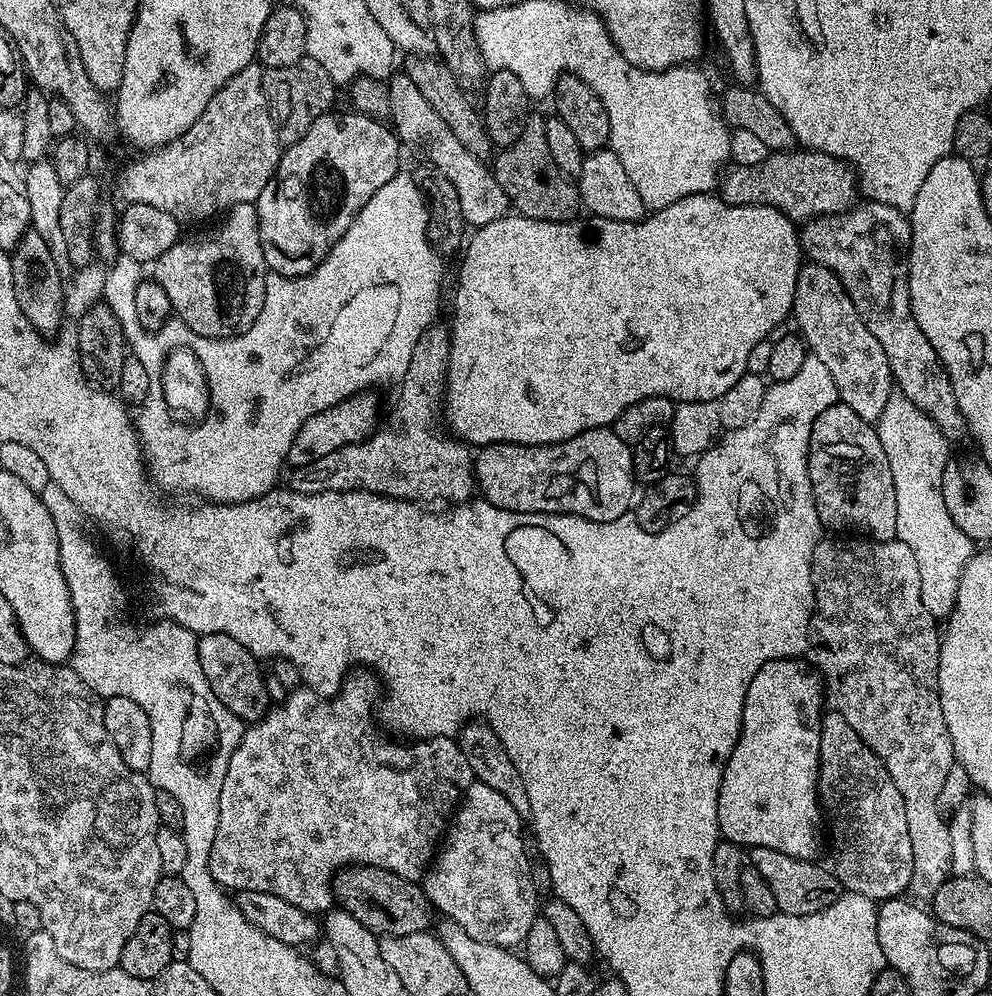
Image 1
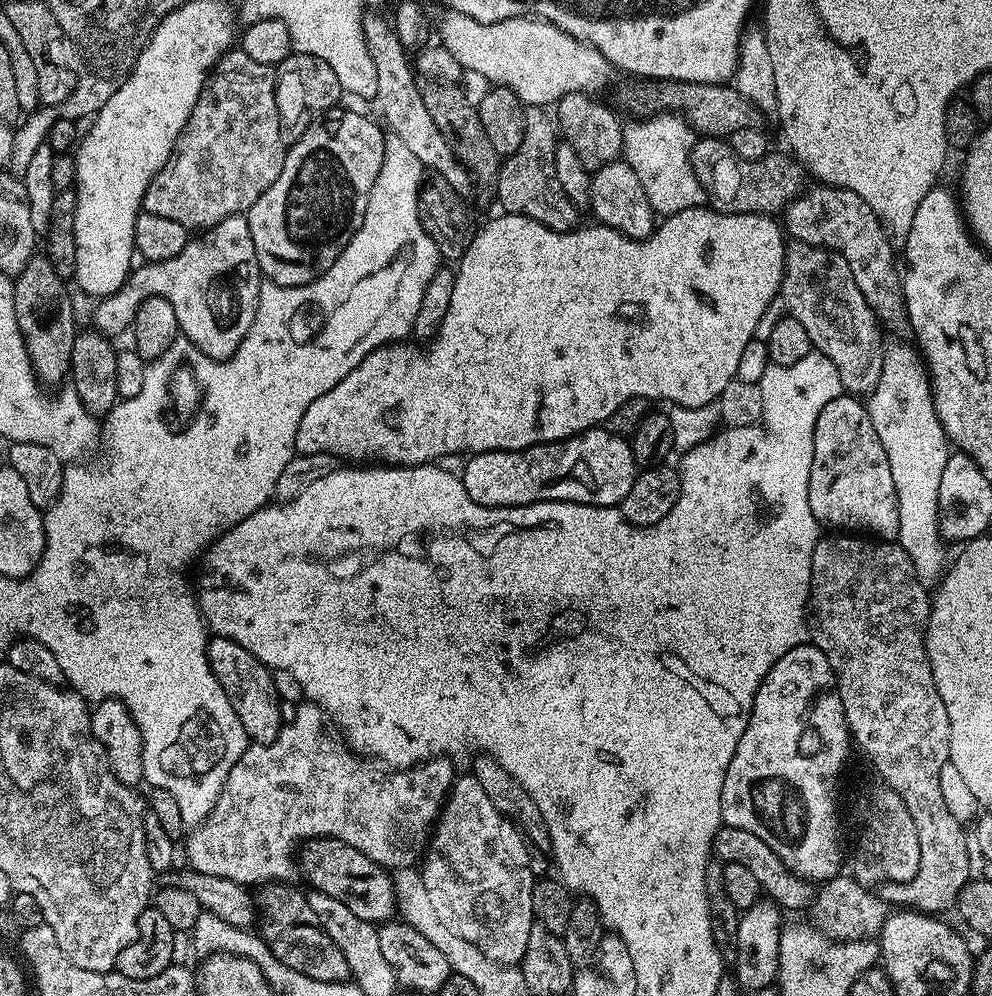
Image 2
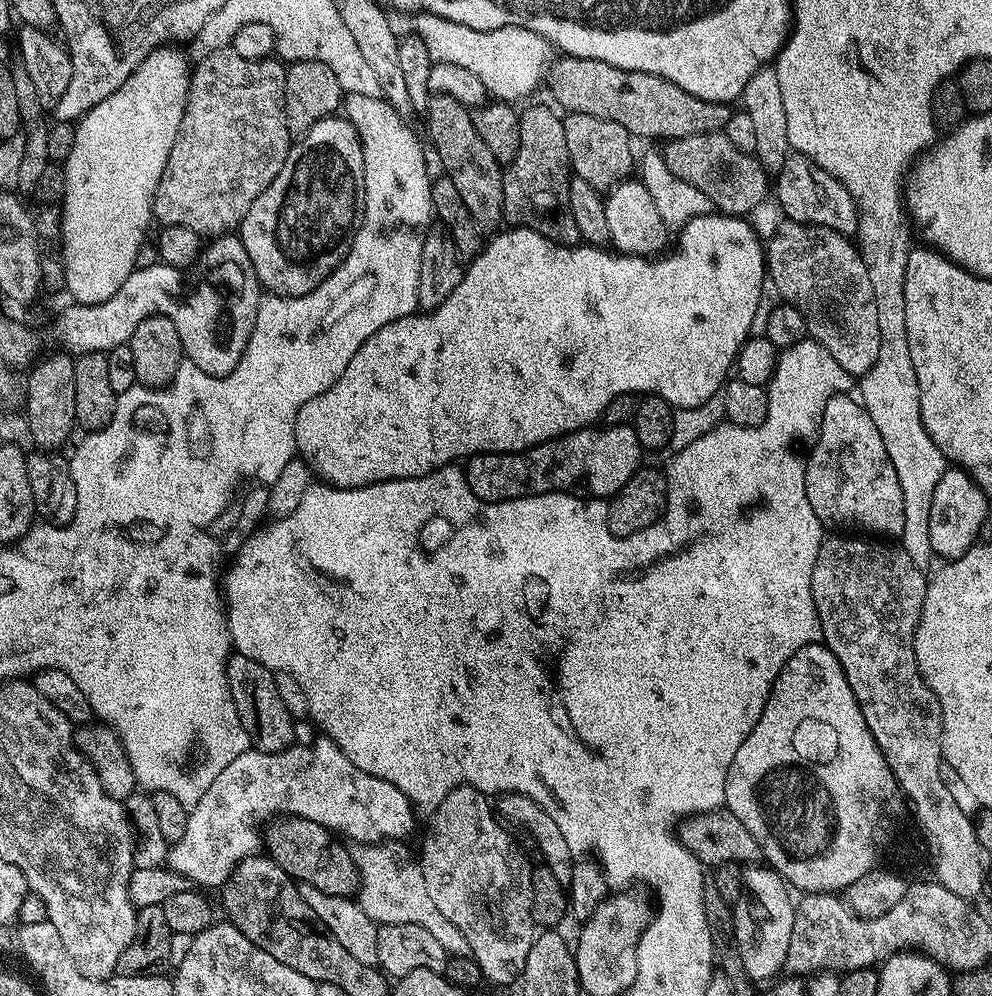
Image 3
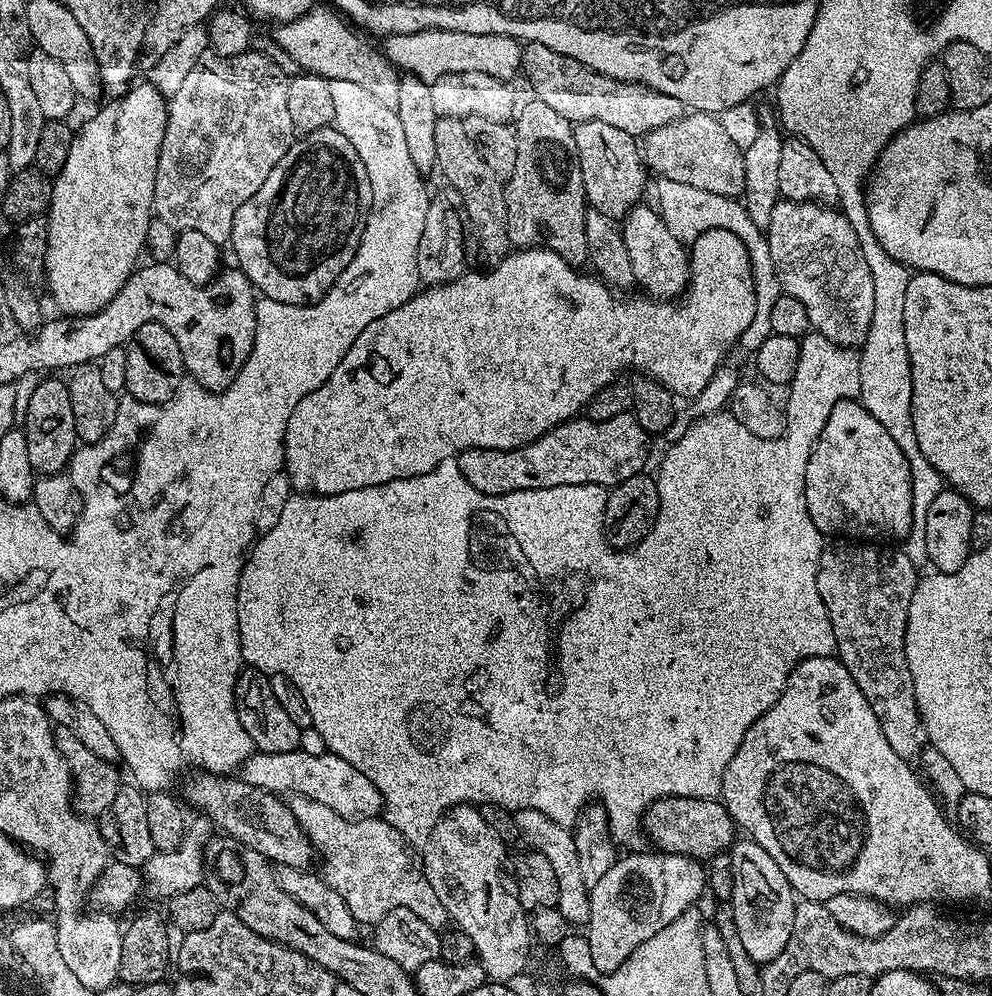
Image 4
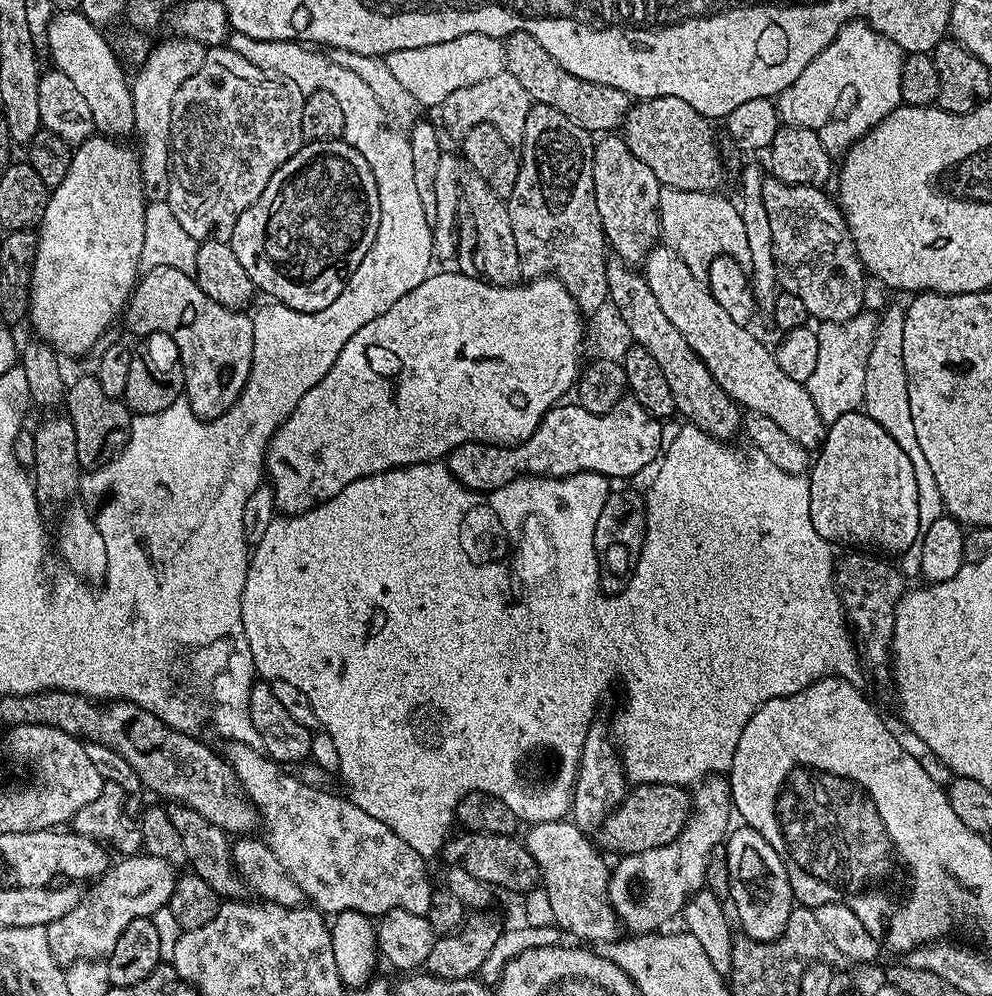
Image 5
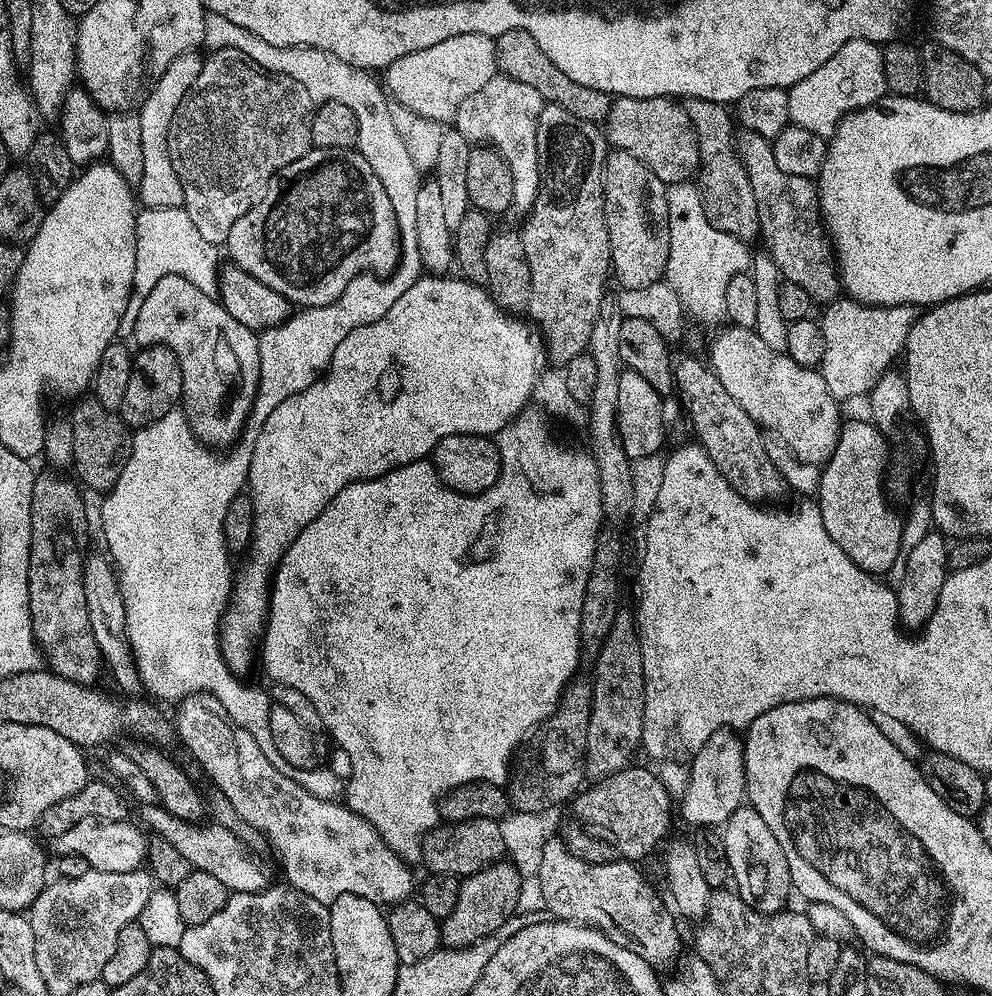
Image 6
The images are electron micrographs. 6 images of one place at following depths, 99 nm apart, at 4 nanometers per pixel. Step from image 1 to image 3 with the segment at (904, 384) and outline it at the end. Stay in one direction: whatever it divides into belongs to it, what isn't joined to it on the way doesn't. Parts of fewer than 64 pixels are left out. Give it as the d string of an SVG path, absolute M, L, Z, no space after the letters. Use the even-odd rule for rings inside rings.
M790 154L782 166L782 170L774 176L774 200L780 203L780 208L787 219L799 224L813 224L841 232L843 236L855 237L858 232L858 209L856 200L822 166L818 166L810 158L799 154Z

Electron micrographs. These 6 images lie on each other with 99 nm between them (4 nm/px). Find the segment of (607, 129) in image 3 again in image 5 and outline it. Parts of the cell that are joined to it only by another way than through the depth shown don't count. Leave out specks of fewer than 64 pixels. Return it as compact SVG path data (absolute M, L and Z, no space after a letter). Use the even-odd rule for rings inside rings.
M604 134L595 141L592 149L594 162L594 194L598 202L598 218L602 218L602 230L609 249L612 248L619 259L633 266L643 265L648 251L656 247L661 239L660 211L660 179L642 162L642 158L634 158L630 154L630 146L626 146L623 135Z

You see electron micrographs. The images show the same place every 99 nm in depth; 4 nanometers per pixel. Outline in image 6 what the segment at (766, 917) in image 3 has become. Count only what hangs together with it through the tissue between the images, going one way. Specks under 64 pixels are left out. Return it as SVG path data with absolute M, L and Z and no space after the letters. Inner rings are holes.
M742 806L730 814L722 826L726 858L730 862L730 880L734 890L756 912L773 916L789 907L788 895L793 895L790 866L786 866L786 854L778 846L778 838L766 826L762 816L751 806Z

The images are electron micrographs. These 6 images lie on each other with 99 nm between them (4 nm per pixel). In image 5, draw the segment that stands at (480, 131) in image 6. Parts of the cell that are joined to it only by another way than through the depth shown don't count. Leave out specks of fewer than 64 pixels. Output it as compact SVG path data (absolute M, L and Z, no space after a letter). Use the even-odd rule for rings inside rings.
M505 70L494 74L494 78L486 78L486 82L454 90L454 94L450 94L438 105L439 123L447 135L449 132L456 138L463 138L474 126L489 124L498 130L498 134L502 134L502 138L506 138L506 142L519 146L524 142L526 114L530 114L533 103L532 97L522 87L522 82L518 82L518 78Z

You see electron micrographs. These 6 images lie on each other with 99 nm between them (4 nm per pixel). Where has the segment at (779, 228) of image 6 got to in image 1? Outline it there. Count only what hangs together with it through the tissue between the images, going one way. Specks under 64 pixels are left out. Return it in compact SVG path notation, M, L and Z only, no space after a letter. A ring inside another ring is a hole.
M804 262L800 265L798 282L794 286L794 302L791 315L796 316L796 324L799 335L803 336L805 344L811 355L818 358L818 362L826 365L830 370L830 378L834 378L834 386L838 386L840 395L839 403L850 406L858 418L875 422L880 417L882 410L886 408L886 402L894 394L894 381L892 371L886 358L886 350L882 350L882 342L870 334L870 330L862 322L854 302L844 292L842 282L829 268L821 264Z

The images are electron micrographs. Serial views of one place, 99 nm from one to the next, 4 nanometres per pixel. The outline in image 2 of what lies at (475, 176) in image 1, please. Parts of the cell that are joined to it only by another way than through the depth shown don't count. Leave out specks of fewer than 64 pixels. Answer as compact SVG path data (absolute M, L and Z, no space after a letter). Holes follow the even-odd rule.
M365 15L364 37L366 50L370 50L370 58L374 61L374 70L378 73L378 90L375 103L380 104L380 112L384 115L383 123L391 135L402 138L406 147L418 157L418 162L424 164L430 172L442 174L450 186L462 197L469 195L468 191L474 188L474 181L464 167L458 162L450 146L446 146L446 138L434 126L426 106L422 106L422 94L418 83L417 73L410 63L409 53L402 46L402 42L390 27L389 21L380 16Z

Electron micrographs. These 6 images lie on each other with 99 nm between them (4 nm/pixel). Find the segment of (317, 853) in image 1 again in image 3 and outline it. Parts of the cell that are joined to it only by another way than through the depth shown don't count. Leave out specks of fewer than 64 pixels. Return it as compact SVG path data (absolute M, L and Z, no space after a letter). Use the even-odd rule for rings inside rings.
M327 738L319 739L314 741L313 744L304 744L301 748L293 746L285 750L285 752L257 752L249 750L242 753L238 758L234 758L234 762L230 762L230 766L226 766L226 770L222 770L222 774L218 774L218 778L214 778L214 782L210 782L210 790L206 790L206 794L202 794L202 798L198 798L198 806L194 806L189 811L186 832L182 835L180 841L171 845L168 849L167 867L173 868L178 874L185 876L193 885L201 886L203 889L223 889L232 871L247 856L255 856L261 851L262 829L265 825L273 818L283 818L285 816L297 816L298 818L306 818L310 822L318 822L322 827L331 830L333 833L339 834L349 841L352 839L352 842L356 844L383 844L385 842L407 841L409 839L407 836L415 830L416 819L418 819L417 813L414 811L413 801L409 800L407 792L398 790L398 786L394 786L382 778L374 778L374 774L366 774L366 770L358 770L358 766L354 766L354 762L350 762L350 758L346 758L346 754L342 754L342 750L338 745L333 744Z

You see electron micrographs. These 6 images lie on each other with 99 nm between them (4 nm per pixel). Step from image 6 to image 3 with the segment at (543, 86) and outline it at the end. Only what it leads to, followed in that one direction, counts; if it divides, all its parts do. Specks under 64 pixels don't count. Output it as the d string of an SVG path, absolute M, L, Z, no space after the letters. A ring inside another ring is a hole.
M561 55L551 65L552 92L558 103L564 107L565 113L594 114L594 118L606 118L610 122L618 122L628 132L629 137L657 136L663 142L681 140L694 134L710 134L723 132L725 126L733 116L733 109L728 104L708 102L702 98L694 98L694 94L686 94L682 86L674 86L666 78L658 78L654 74L645 72L631 72L622 70L618 66L610 66L610 62L598 62L594 58L578 58L577 56Z

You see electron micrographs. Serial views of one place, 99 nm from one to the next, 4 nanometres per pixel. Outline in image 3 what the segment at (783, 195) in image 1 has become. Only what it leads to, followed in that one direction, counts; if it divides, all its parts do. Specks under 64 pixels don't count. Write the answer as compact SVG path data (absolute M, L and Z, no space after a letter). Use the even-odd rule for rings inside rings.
M723 132L694 134L681 140L671 141L662 155L668 168L682 182L690 182L706 198L710 198L713 209L726 216L747 217L764 199L770 196L770 176L760 165L755 155L738 150Z

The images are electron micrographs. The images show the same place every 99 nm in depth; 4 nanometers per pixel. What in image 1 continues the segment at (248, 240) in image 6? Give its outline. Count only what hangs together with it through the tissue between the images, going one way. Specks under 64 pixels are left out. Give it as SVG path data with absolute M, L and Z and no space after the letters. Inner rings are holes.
M355 110L336 111L323 112L298 142L281 151L275 174L256 199L258 234L269 272L310 275L346 234L362 206L401 171L402 145L387 123Z

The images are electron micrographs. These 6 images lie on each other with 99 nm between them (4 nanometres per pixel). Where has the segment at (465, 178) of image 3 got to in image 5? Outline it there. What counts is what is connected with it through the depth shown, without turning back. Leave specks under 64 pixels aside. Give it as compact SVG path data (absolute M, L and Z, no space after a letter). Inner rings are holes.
M471 170L461 171L460 195L463 207L472 219L476 243L474 262L477 264L479 275L489 284L497 284L503 288L510 288L514 284L521 283L518 246L514 242L514 229L510 227L507 199L494 194L494 190L490 190L490 186Z

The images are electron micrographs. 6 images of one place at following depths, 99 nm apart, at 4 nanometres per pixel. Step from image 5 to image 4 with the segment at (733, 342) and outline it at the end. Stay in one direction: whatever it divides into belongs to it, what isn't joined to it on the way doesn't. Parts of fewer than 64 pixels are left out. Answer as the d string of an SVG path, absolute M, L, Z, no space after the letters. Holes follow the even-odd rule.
M641 202L630 209L622 221L626 251L630 254L636 283L654 298L676 298L685 291L690 279L690 252L685 241L670 234L670 226L660 217L655 207Z

